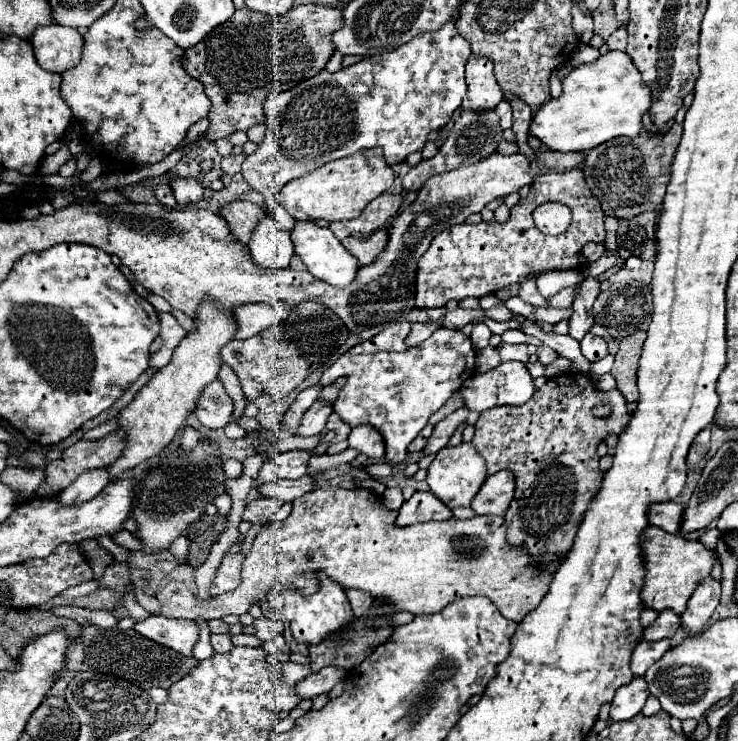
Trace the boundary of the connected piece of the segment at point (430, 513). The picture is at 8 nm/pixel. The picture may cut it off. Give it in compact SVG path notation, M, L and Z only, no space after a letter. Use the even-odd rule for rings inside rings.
M415 491L409 501L405 501L399 509L397 515L397 525L413 525L413 523L423 523L423 521L443 521L451 519L453 513L443 505L433 493L429 491Z

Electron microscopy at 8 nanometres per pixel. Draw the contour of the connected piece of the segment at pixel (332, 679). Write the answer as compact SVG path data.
M323 667L321 671L317 673L311 673L307 675L303 681L299 681L295 685L295 693L301 697L301 699L313 699L315 695L321 695L321 693L327 693L333 689L333 685L345 675L345 671L341 669L335 669L335 667Z

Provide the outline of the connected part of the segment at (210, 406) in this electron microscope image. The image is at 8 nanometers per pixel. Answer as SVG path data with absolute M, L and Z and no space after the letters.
M219 381L207 385L199 399L199 407L195 407L195 415L209 429L223 429L231 421L233 403Z

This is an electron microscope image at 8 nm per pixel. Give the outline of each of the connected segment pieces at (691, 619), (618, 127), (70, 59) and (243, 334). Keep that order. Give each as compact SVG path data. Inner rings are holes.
M713 577L699 585L699 589L691 595L687 611L681 615L681 627L687 631L687 635L699 635L709 625L711 615L719 605L719 597L721 585Z
M609 51L595 63L575 67L563 79L563 95L549 99L533 115L529 133L553 151L589 151L613 137L637 137L643 115L651 109L651 89L643 83L639 69L623 51Z
M37 27L31 45L37 63L51 73L63 73L81 61L83 37L73 27Z
M243 303L237 305L235 317L239 323L235 339L249 339L259 331L273 327L289 317L291 307L285 303Z

